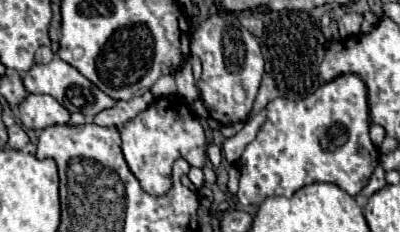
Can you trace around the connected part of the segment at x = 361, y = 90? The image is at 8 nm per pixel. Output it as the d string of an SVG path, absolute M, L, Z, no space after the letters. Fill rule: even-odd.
M343 74L321 88L317 88L311 96L303 100L287 100L275 98L267 104L267 120L259 128L255 140L247 144L241 160L239 160L239 192L237 198L243 206L259 206L267 196L293 196L295 190L313 184L313 182L329 182L343 188L347 194L355 196L369 182L373 168L379 164L379 150L373 146L369 138L369 108L367 108L367 90L361 78L355 74Z

